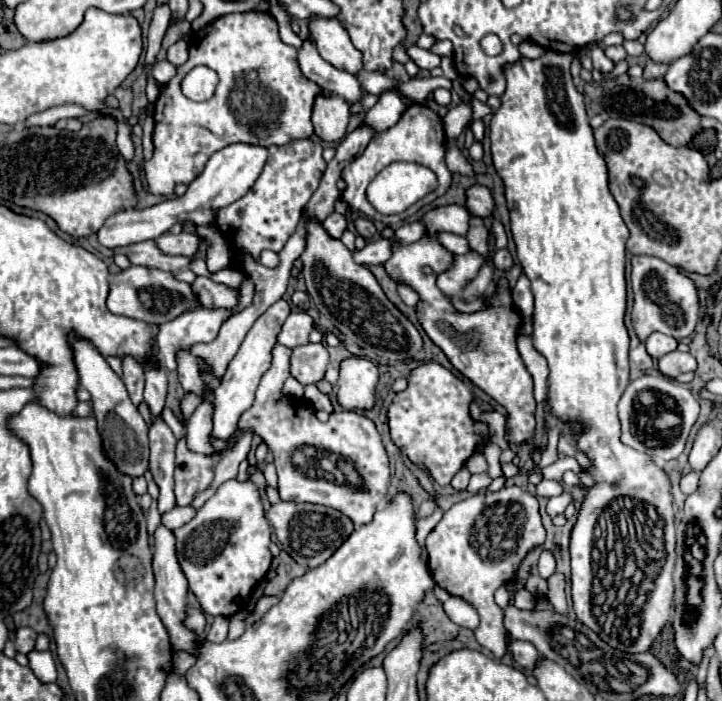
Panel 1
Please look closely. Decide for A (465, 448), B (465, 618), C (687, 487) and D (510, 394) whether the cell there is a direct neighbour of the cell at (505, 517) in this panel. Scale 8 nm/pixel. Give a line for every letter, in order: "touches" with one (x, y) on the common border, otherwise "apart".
A: apart
B: touches (470, 606)
C: apart
D: apart

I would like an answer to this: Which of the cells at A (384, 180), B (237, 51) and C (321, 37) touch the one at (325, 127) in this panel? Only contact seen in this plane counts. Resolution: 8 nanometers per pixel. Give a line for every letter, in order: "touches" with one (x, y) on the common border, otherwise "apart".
A: apart
B: touches (311, 111)
C: apart

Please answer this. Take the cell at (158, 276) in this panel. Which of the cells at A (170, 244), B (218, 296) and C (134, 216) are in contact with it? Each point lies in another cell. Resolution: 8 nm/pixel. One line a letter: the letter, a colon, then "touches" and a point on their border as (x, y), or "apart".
A: apart
B: touches (195, 295)
C: apart

